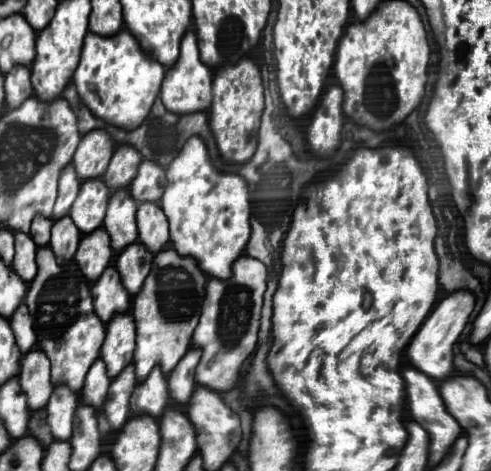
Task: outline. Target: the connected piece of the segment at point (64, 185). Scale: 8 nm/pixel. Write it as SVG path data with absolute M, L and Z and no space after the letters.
M68 164L60 170L60 178L58 178L58 198L56 198L56 206L54 206L54 220L66 216L70 212L70 206L72 202L76 200L78 196L78 190L80 190L80 178L78 174L74 172L74 166Z

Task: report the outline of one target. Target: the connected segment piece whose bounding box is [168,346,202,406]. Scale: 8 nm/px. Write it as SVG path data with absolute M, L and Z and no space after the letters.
M192 346L192 348L186 352L186 356L182 356L182 360L176 364L176 368L168 374L170 398L172 398L178 406L188 404L188 398L190 398L192 390L196 388L194 368L196 368L200 356L202 356L200 348L194 348L194 346Z

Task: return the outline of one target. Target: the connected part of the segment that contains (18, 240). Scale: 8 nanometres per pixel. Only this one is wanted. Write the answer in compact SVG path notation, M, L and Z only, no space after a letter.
M16 230L14 246L16 246L16 256L14 256L12 268L14 272L18 272L18 276L22 276L22 280L30 282L36 272L36 244L28 234Z

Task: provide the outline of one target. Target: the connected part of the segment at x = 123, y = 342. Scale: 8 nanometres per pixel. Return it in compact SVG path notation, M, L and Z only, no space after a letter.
M132 310L114 314L112 320L106 324L106 338L102 344L102 360L106 362L110 378L118 376L120 370L132 362L134 338L136 324Z

